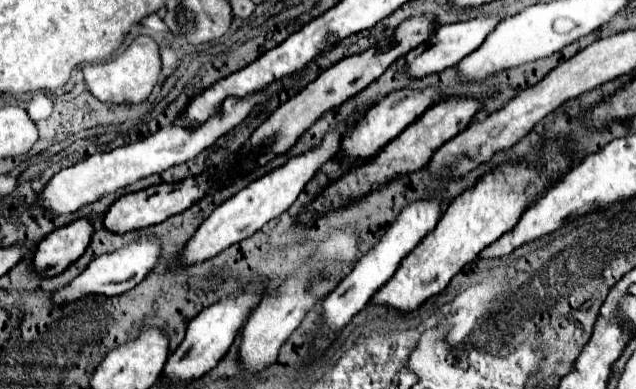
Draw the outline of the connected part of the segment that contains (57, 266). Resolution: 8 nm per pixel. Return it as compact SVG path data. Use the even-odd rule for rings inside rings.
M81 217L65 227L55 229L37 245L33 257L35 269L43 275L61 273L65 267L75 263L75 259L79 259L85 253L93 237L93 231L95 227L91 217Z

